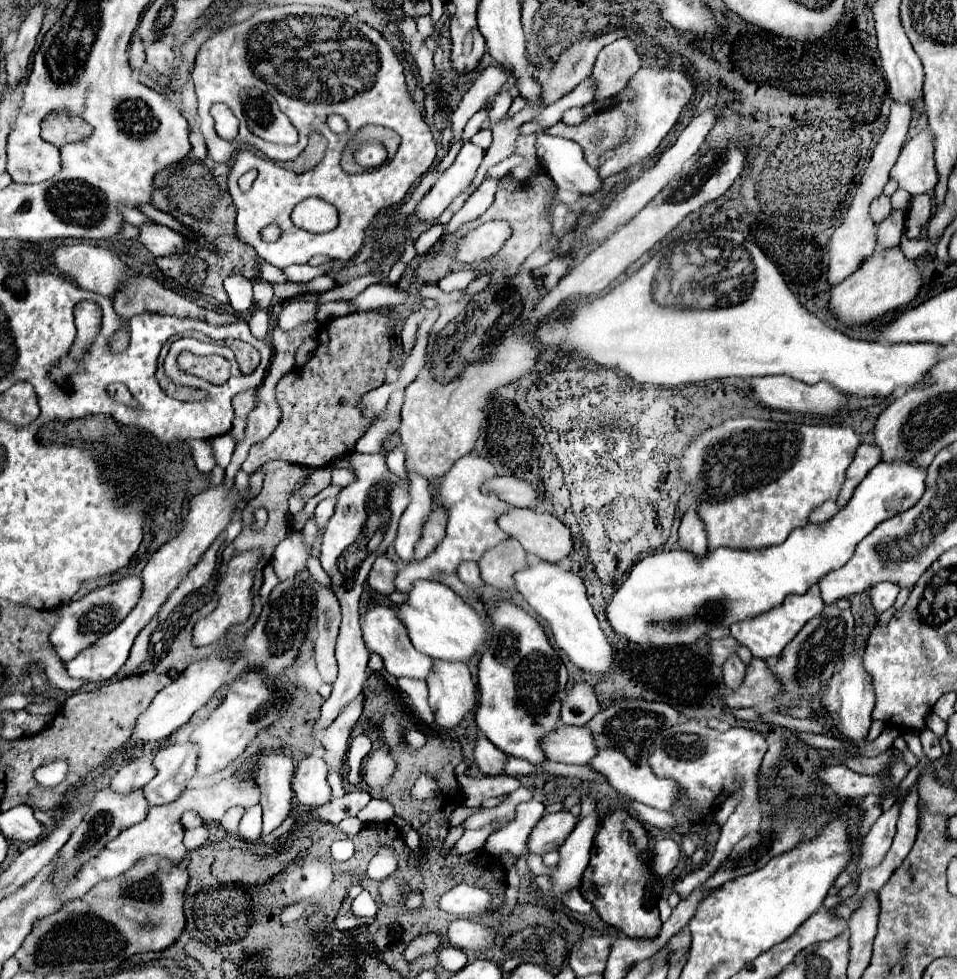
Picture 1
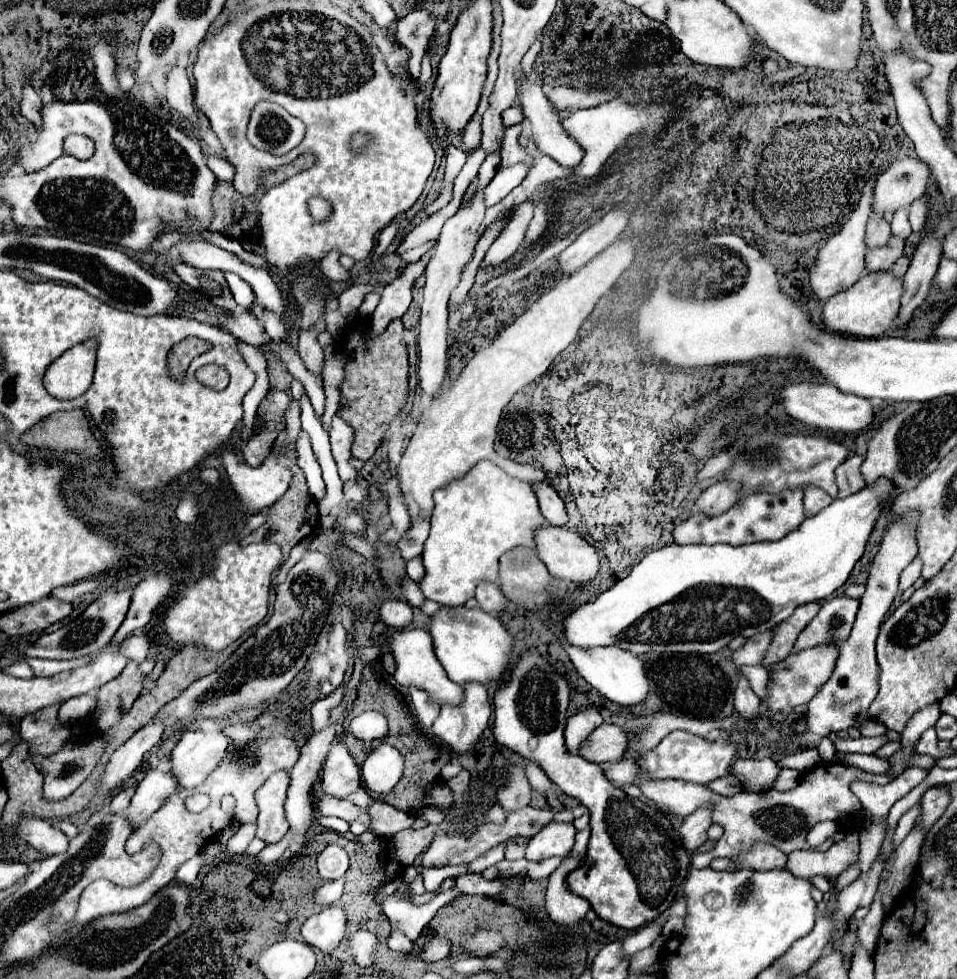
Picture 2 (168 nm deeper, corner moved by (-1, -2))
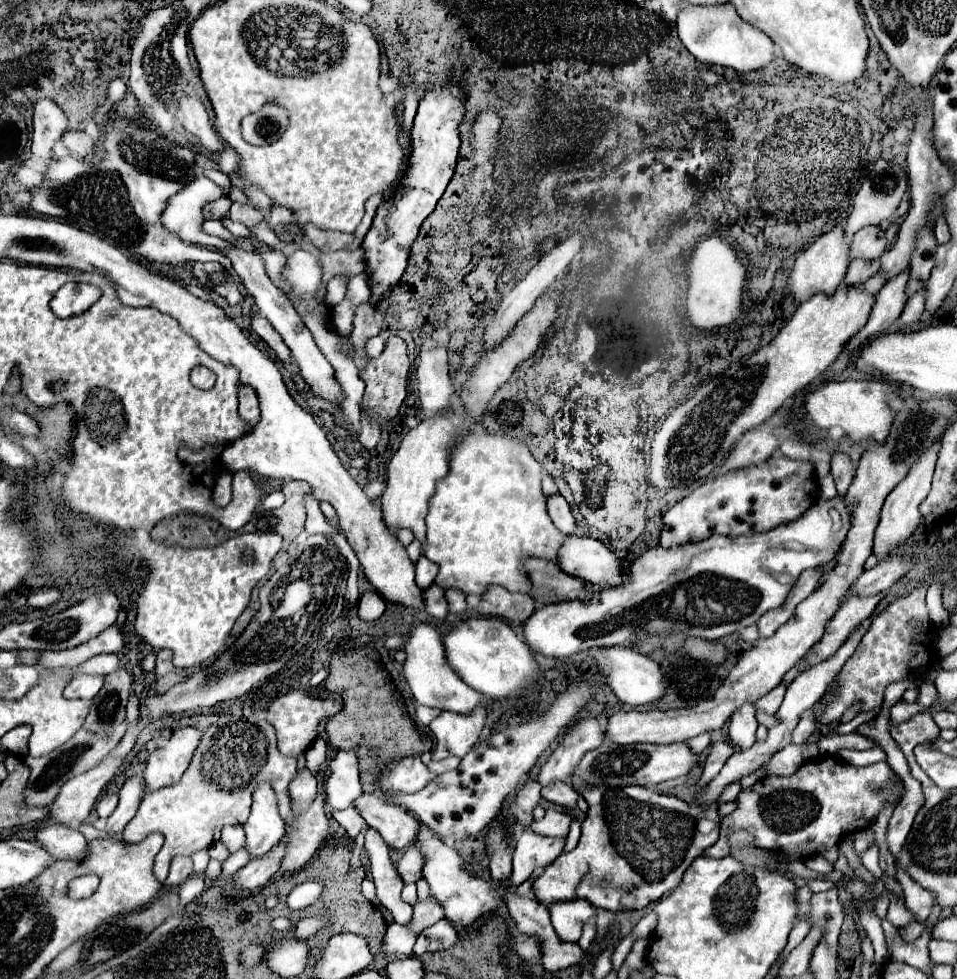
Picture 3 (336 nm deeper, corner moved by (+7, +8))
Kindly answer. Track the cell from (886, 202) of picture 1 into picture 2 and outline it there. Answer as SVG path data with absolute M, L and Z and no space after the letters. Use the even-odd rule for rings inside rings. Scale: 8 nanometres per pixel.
M870 217L868 229L866 229L866 247L876 249L876 247L886 247L890 239L890 225L886 219L878 221L878 217Z

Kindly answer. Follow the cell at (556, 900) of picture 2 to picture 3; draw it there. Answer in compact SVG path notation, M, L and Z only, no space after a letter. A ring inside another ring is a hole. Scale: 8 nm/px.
M572 899L566 903L550 903L548 911L558 937L562 941L576 943L580 939L584 921L592 917L594 907L584 899Z

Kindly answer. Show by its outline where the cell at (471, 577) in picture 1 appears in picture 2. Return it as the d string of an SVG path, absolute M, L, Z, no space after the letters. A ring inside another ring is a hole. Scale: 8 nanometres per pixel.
M482 583L478 585L476 589L476 599L480 603L480 607L486 611L486 613L500 613L506 609L506 605L510 603L504 593L500 591L500 587L496 585L490 585L490 583Z

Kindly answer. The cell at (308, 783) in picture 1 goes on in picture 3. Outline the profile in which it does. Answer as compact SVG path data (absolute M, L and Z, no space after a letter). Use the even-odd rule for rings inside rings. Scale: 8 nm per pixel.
M364 793L354 801L354 809L362 819L378 829L382 839L392 849L404 849L420 831L420 819L404 807L386 803L378 793Z

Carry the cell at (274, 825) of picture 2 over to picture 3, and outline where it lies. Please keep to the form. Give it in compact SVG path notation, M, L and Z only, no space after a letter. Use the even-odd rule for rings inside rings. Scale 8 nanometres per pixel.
M260 783L252 795L252 813L244 823L246 847L252 857L268 853L284 835L284 821L278 813L278 799L270 783Z

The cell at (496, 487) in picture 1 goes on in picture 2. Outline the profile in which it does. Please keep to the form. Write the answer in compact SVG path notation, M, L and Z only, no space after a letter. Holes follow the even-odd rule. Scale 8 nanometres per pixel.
M534 483L534 491L538 493L538 503L540 503L540 511L546 517L546 521L550 525L556 527L564 527L568 523L568 513L564 507L564 501L560 499L560 495L556 493L554 487L550 485L540 485Z

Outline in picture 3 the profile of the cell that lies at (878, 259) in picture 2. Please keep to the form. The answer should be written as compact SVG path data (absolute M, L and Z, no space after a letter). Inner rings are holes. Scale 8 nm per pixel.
M854 259L848 267L848 273L844 277L846 285L862 285L866 279L870 279L878 271L878 259L866 261L866 259Z

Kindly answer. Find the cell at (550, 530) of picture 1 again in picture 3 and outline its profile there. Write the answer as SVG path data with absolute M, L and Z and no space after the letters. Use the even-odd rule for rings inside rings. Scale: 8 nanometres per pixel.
M568 535L558 549L558 565L564 573L594 585L620 585L620 559L598 539Z

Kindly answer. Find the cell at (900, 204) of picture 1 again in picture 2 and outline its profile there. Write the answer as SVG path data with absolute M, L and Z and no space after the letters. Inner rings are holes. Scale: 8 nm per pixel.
M898 209L894 213L894 219L892 219L892 235L900 237L900 239L908 239L910 233L912 233L912 229L910 229L910 223L908 223L908 211Z

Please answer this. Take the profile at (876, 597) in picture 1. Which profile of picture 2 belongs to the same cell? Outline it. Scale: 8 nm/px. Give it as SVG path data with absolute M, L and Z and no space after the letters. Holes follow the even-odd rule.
M916 557L900 575L900 591L912 587L916 583L916 579L920 579L920 573L922 573L922 559Z

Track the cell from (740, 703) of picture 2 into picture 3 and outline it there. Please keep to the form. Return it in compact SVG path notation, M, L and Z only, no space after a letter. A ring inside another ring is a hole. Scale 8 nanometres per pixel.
M746 703L738 711L734 711L734 715L730 717L728 729L730 729L730 739L734 741L734 745L738 745L740 749L752 747L756 741L756 729L758 729L756 707L752 703Z

